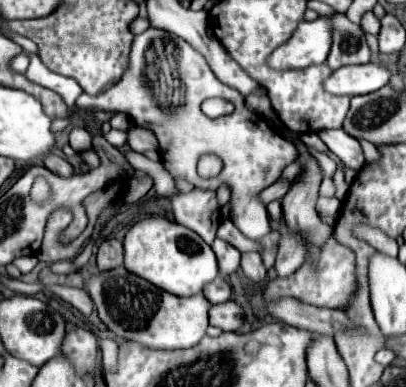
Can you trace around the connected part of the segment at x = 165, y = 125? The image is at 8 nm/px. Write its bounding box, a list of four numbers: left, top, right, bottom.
[77,29,295,239]

